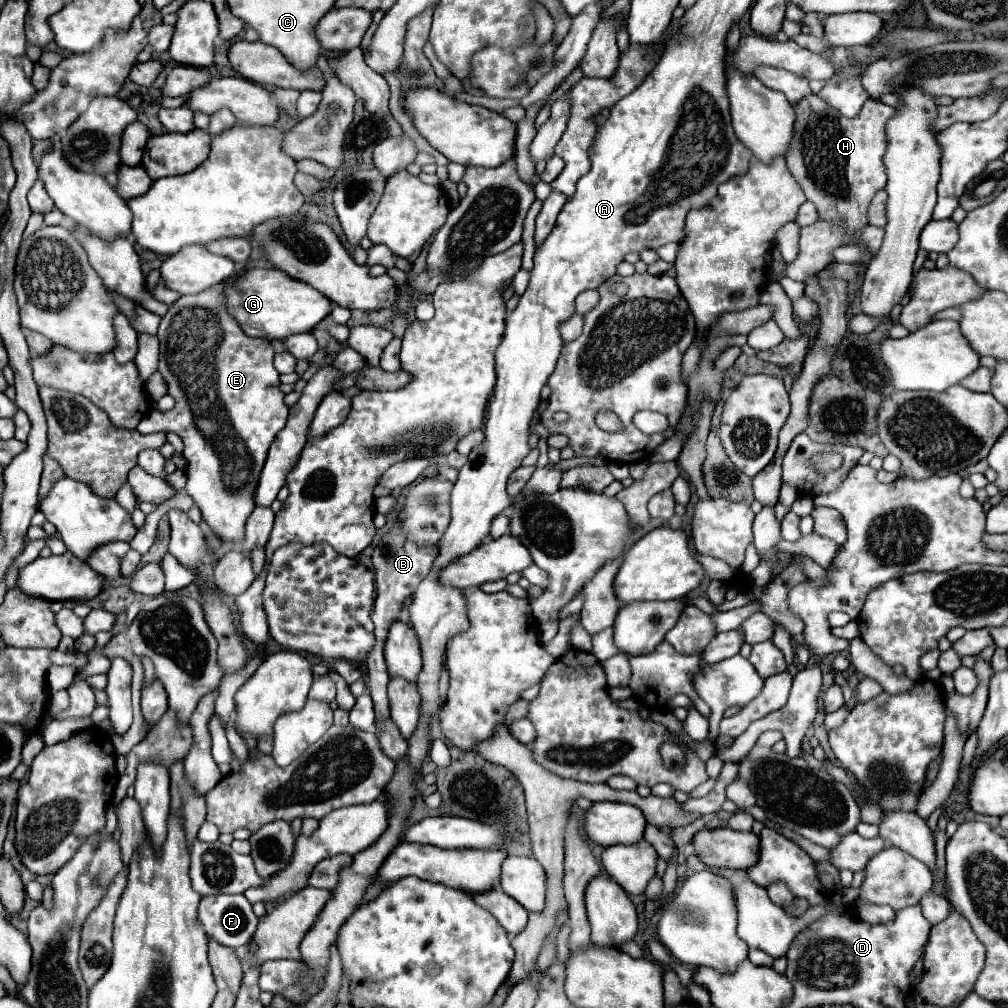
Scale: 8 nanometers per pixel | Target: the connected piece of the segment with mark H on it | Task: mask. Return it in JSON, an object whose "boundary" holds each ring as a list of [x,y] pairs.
{"boundary":[[[818,94],[804,96],[800,104],[794,104],[796,128],[792,136],[792,148],[788,148],[786,164],[792,176],[802,186],[806,198],[816,204],[820,220],[838,222],[844,218],[848,232],[856,234],[868,224],[866,208],[876,190],[886,186],[886,170],[882,154],[886,148],[884,124],[894,114],[892,106],[880,100],[868,98],[858,116],[840,116]]]}

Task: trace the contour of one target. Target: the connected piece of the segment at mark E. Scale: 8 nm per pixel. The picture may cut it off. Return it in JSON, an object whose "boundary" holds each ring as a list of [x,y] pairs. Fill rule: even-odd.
{"boundary":[[[210,288],[194,296],[182,296],[170,306],[166,318],[162,318],[158,328],[160,340],[160,364],[158,372],[168,382],[168,394],[176,400],[176,406],[168,412],[150,412],[136,426],[140,432],[174,432],[184,442],[186,458],[186,492],[192,496],[194,504],[202,512],[202,520],[210,532],[220,542],[242,544],[244,524],[252,514],[256,502],[254,492],[258,488],[260,472],[266,462],[266,452],[280,428],[284,428],[288,418],[288,406],[284,402],[284,392],[280,390],[280,378],[272,364],[274,348],[264,338],[246,336],[240,326],[232,320],[224,306],[220,304],[222,290]]]}

